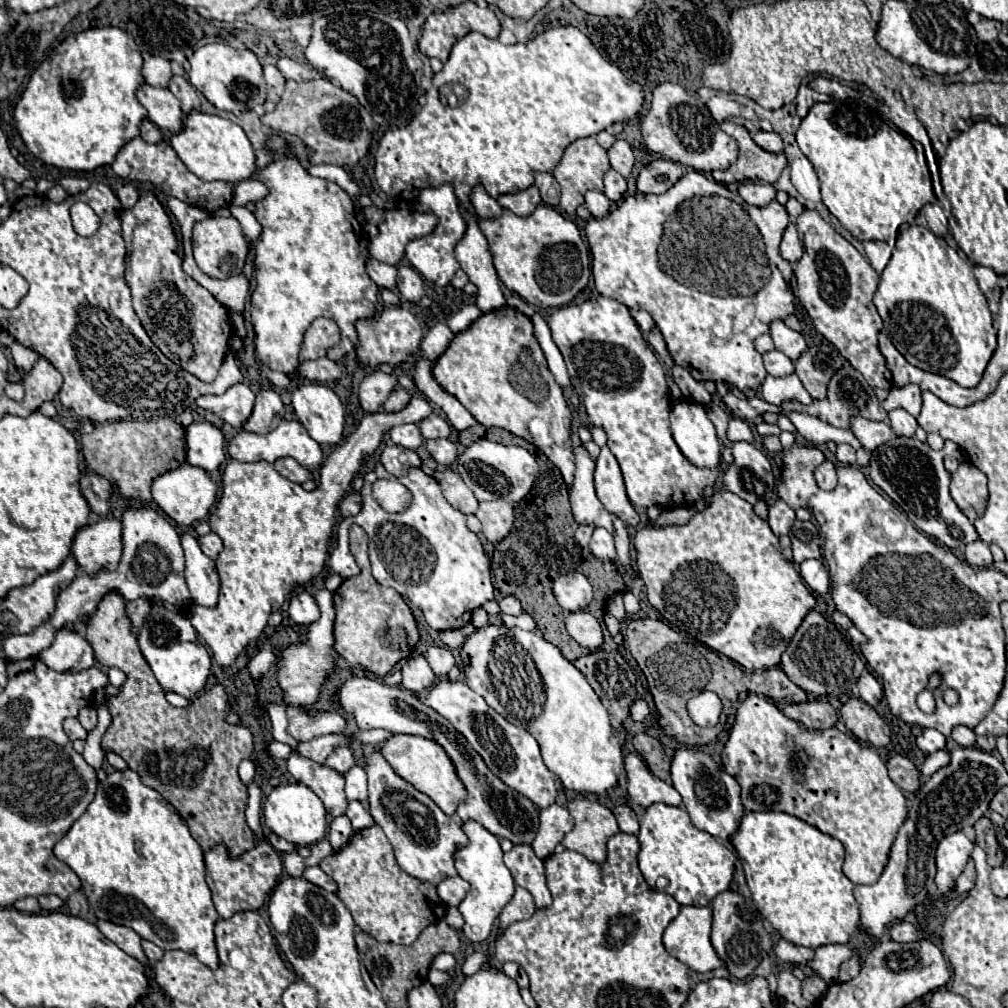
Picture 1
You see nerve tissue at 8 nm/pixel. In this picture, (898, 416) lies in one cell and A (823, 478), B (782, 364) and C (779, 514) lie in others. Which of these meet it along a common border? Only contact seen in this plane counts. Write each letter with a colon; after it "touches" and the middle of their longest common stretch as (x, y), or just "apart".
A: apart
B: apart
C: apart

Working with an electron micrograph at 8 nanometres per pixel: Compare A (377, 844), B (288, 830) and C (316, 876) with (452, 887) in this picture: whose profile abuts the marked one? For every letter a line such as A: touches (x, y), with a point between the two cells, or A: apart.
A: touches (440, 898)
B: apart
C: apart

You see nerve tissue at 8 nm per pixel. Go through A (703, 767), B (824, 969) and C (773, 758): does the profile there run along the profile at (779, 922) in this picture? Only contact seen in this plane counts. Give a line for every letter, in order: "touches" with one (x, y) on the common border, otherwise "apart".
A: touches (737, 825)
B: touches (830, 944)
C: touches (818, 829)

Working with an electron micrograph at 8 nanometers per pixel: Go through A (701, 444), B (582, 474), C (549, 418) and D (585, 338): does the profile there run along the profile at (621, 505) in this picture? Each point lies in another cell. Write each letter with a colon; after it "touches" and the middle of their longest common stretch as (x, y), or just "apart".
A: apart
B: touches (595, 491)
C: apart
D: touches (622, 478)

